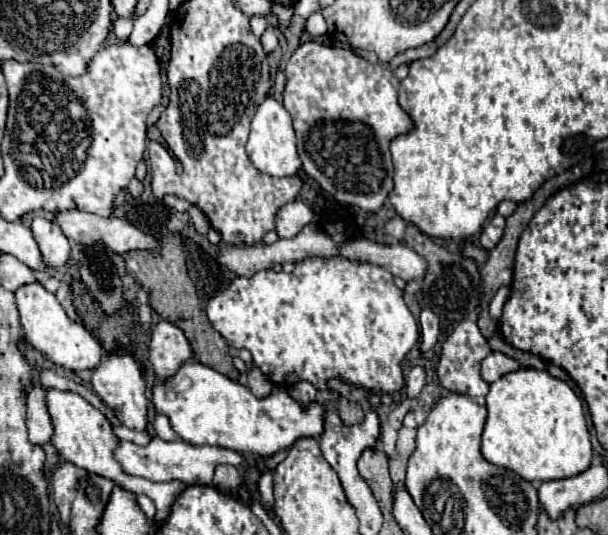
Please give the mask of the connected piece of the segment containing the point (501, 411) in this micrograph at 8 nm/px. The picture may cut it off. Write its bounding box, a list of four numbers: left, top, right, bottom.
[482,368,592,482]

